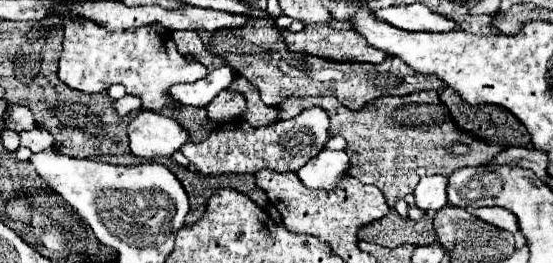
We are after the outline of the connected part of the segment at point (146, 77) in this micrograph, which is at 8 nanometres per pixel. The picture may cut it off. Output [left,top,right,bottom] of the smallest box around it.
[58,20,208,112]

